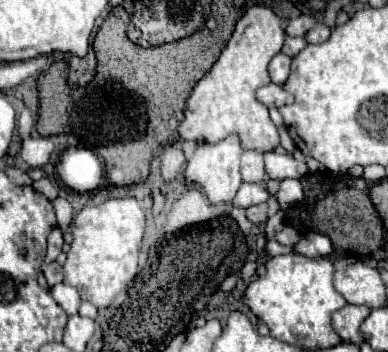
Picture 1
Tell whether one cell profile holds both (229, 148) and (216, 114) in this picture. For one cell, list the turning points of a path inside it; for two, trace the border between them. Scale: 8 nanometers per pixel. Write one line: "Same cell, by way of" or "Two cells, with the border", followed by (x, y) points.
Two cells, with the border (193, 146), (201, 145), (204, 143), (216, 144), (217, 142), (224, 140), (226, 137), (236, 134), (239, 137), (241, 148), (243, 148), (244, 151)

